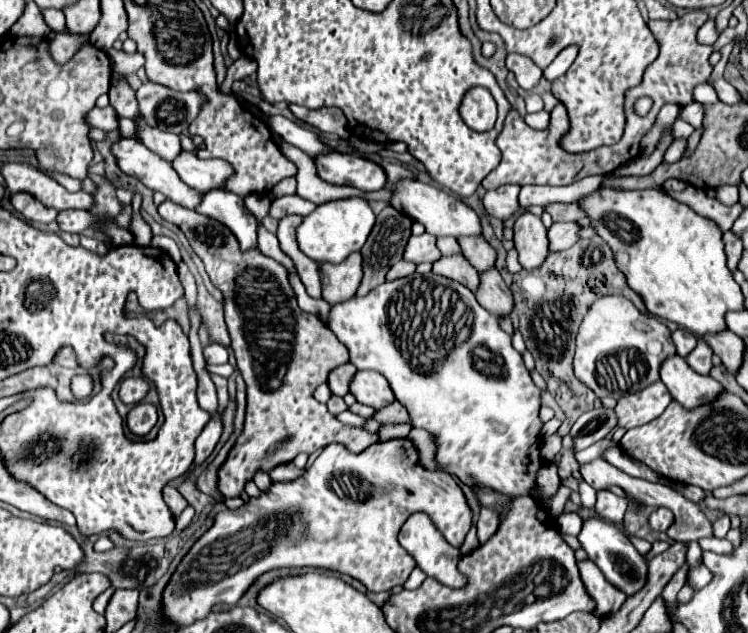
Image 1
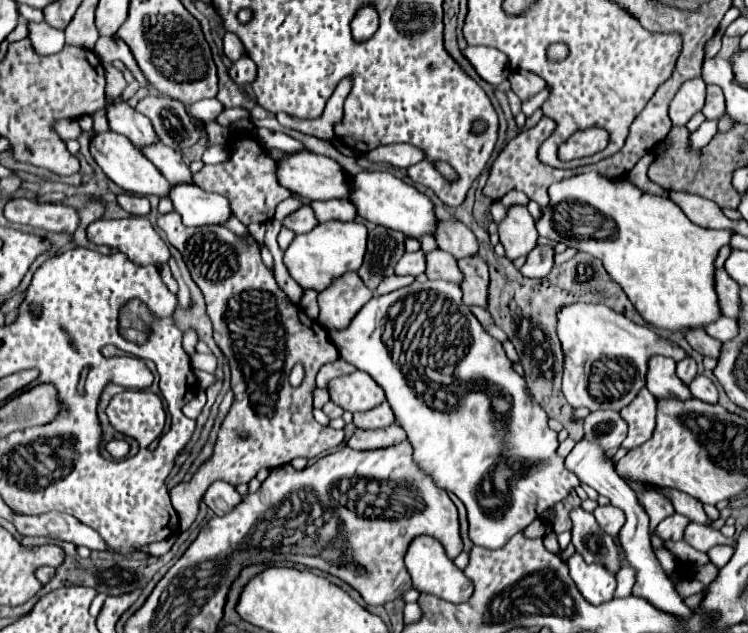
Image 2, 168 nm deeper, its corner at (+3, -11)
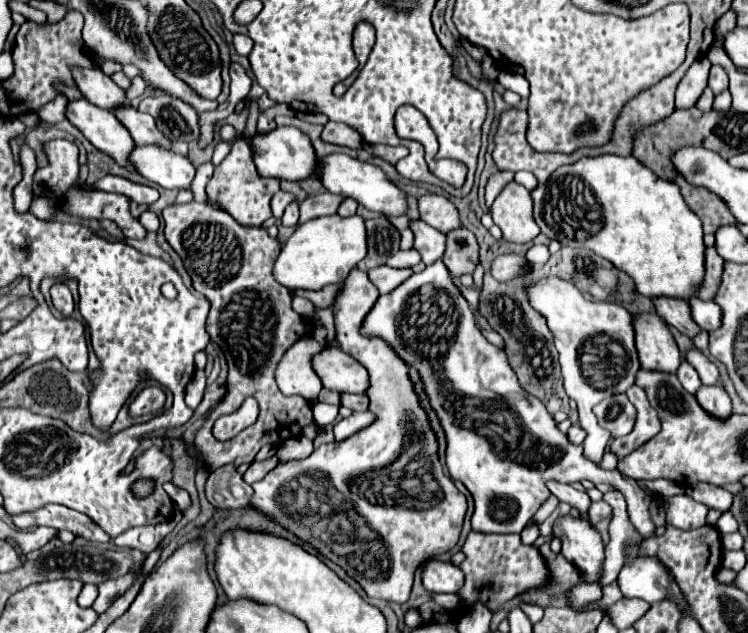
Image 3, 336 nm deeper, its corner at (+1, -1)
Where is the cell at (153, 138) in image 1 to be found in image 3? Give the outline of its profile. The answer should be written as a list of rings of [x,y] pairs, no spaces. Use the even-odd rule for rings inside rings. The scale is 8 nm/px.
[[[74,68],[74,78],[76,78],[76,86],[78,90],[96,106],[104,108],[104,110],[116,110],[128,104],[126,92],[116,86],[100,68],[96,70],[82,70],[82,68]]]

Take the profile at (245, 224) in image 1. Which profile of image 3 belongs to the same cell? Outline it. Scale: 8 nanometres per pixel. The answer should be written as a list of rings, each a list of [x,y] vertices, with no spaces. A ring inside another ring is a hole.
[[[136,146],[132,152],[132,164],[144,178],[156,182],[162,188],[188,190],[194,180],[194,166],[188,162],[188,158],[172,150]]]

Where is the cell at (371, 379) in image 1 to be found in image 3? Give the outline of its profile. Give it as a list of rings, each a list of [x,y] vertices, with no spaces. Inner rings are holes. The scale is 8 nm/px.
[[[326,348],[318,356],[314,356],[314,370],[328,390],[336,390],[340,394],[368,392],[368,370],[342,350]]]

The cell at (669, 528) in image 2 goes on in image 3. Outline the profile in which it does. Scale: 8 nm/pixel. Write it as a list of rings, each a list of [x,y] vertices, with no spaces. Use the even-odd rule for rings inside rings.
[[[688,494],[666,498],[664,510],[666,510],[666,524],[674,528],[692,530],[692,528],[700,528],[706,524],[708,506],[692,500]]]

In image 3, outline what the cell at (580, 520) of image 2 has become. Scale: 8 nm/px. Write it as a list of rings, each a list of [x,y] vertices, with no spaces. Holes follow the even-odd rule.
[[[548,482],[548,488],[554,496],[558,496],[558,500],[570,504],[572,508],[576,508],[580,512],[582,520],[588,520],[588,508],[590,508],[590,498],[588,494],[582,490],[576,490],[568,484],[560,484],[560,482]]]

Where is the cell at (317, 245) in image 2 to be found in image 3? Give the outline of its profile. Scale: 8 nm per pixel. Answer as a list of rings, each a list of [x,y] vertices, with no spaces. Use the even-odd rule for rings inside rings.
[[[324,216],[300,224],[286,240],[280,256],[274,264],[274,278],[286,288],[320,290],[326,284],[340,284],[348,272],[366,256],[366,226],[362,216],[348,218]]]

